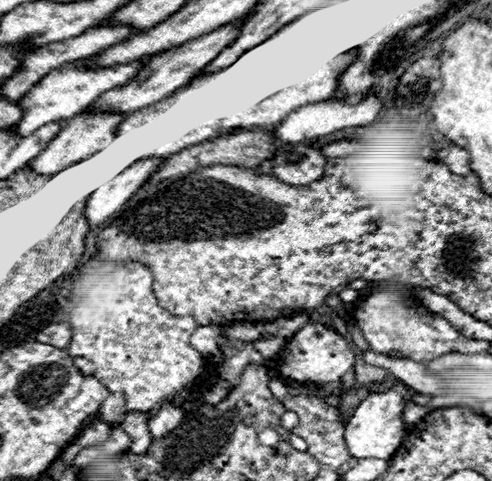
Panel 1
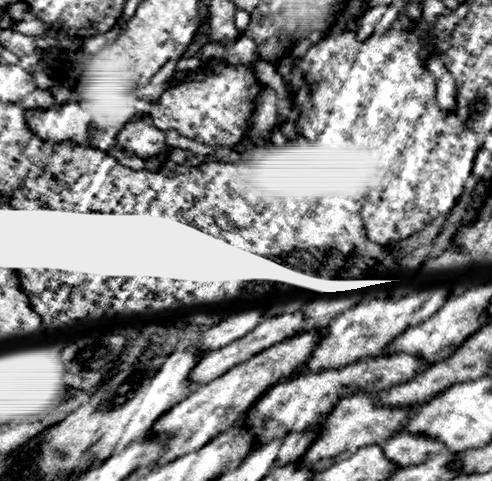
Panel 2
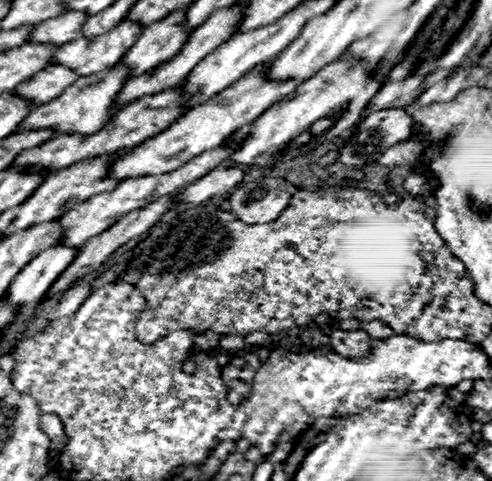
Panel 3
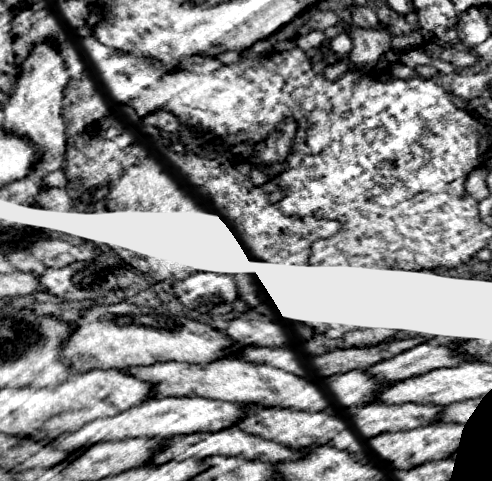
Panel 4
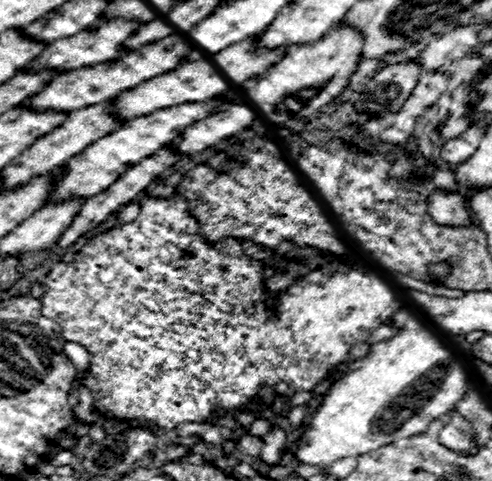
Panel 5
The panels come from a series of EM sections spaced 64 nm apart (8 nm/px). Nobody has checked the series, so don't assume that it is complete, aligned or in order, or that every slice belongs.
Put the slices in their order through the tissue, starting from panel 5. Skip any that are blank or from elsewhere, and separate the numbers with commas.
5, 4, 3, 2, 1

